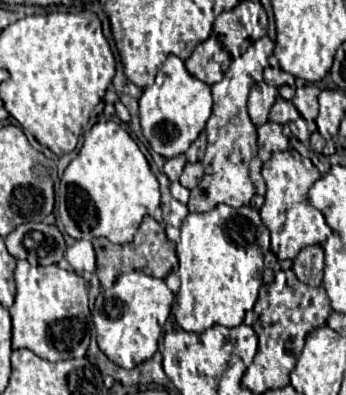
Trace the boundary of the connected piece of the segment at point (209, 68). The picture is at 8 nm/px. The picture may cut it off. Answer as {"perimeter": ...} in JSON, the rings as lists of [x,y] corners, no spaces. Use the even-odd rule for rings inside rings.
{"perimeter":[[[210,36],[208,40],[200,42],[192,56],[186,60],[188,72],[210,86],[222,80],[228,66],[230,54],[224,52],[224,48],[220,48],[220,40],[216,40],[216,36]]]}

